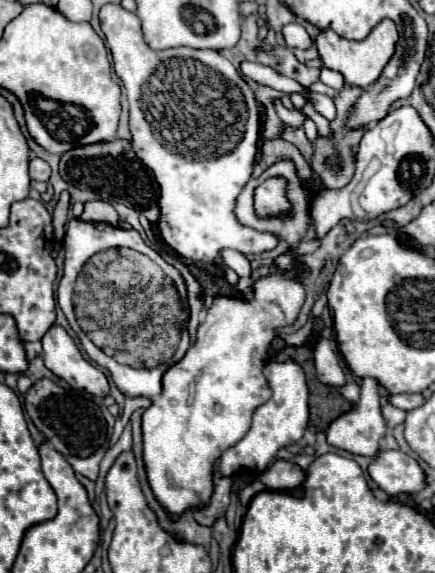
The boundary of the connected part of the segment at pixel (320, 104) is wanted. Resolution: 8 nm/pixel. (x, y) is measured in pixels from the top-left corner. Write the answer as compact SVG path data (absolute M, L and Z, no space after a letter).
M306 87L306 95L308 95L308 103L312 105L312 99L314 99L314 109L316 113L320 115L328 115L328 119L334 119L336 115L336 109L334 109L334 103L328 95L320 95L320 93L314 93L312 89Z

